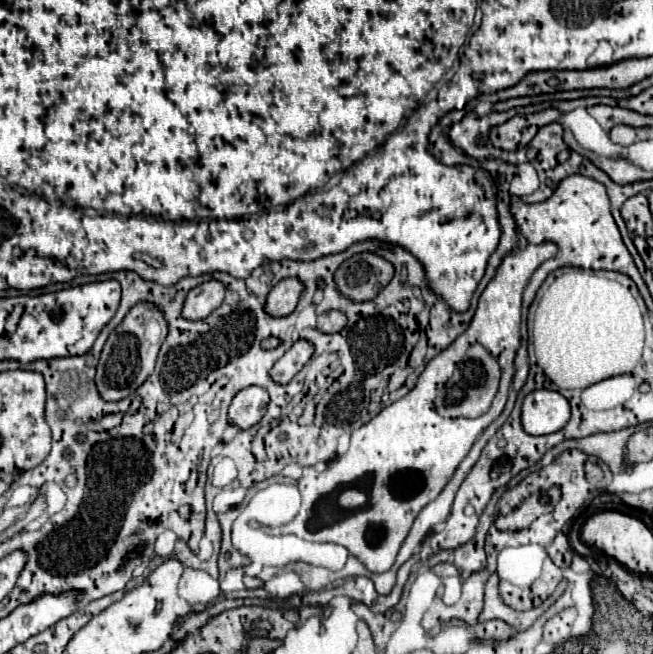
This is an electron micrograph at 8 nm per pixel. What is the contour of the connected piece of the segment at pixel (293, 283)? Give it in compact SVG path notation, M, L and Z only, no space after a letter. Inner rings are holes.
M294 277L282 279L270 291L270 295L266 299L266 311L270 311L270 315L278 315L278 317L290 315L294 311L294 307L298 305L302 293L304 293L304 285L300 279L294 279Z

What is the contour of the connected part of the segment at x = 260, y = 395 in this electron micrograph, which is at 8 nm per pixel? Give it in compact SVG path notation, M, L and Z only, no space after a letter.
M246 387L242 389L234 399L232 405L228 409L230 421L234 425L238 425L240 429L248 429L252 425L256 425L268 407L268 391L262 387Z

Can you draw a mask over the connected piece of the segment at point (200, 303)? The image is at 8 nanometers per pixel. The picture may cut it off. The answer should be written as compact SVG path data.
M212 279L212 281L206 281L198 287L194 287L188 297L186 297L186 303L184 303L184 311L182 315L190 321L198 321L198 319L204 319L206 315L210 315L216 307L222 305L224 301L224 293L226 293L226 287Z

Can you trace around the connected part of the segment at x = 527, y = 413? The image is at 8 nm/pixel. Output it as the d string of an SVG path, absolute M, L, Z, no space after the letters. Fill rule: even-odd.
M538 389L526 395L522 405L522 427L528 435L560 431L570 419L570 403L558 391Z

